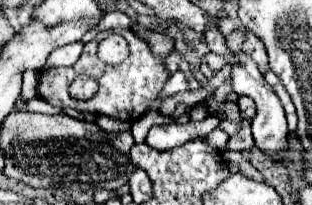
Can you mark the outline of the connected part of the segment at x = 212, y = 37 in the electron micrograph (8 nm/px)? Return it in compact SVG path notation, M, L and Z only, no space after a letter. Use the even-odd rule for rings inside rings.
M209 22L207 30L205 30L205 40L207 40L207 44L209 44L209 50L211 50L211 52L223 54L231 64L233 64L233 62L237 62L237 58L227 50L223 34L217 30L217 26L213 26L213 22Z

